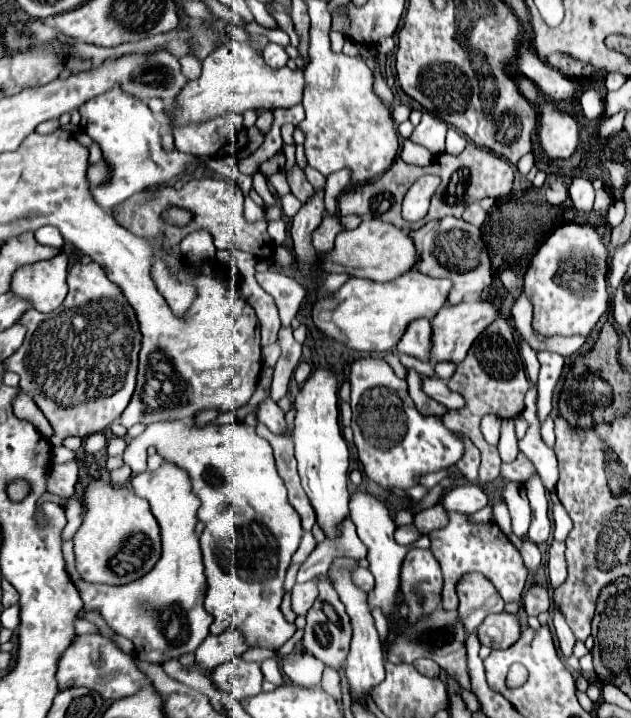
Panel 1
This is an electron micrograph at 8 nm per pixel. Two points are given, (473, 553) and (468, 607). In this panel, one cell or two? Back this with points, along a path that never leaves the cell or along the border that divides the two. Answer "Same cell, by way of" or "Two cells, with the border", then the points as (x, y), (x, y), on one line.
Two cells, with the border (458, 610), (460, 596), (457, 592), (457, 586), (460, 585), (466, 575), (472, 574), (483, 575), (495, 587), (498, 595), (506, 603)

